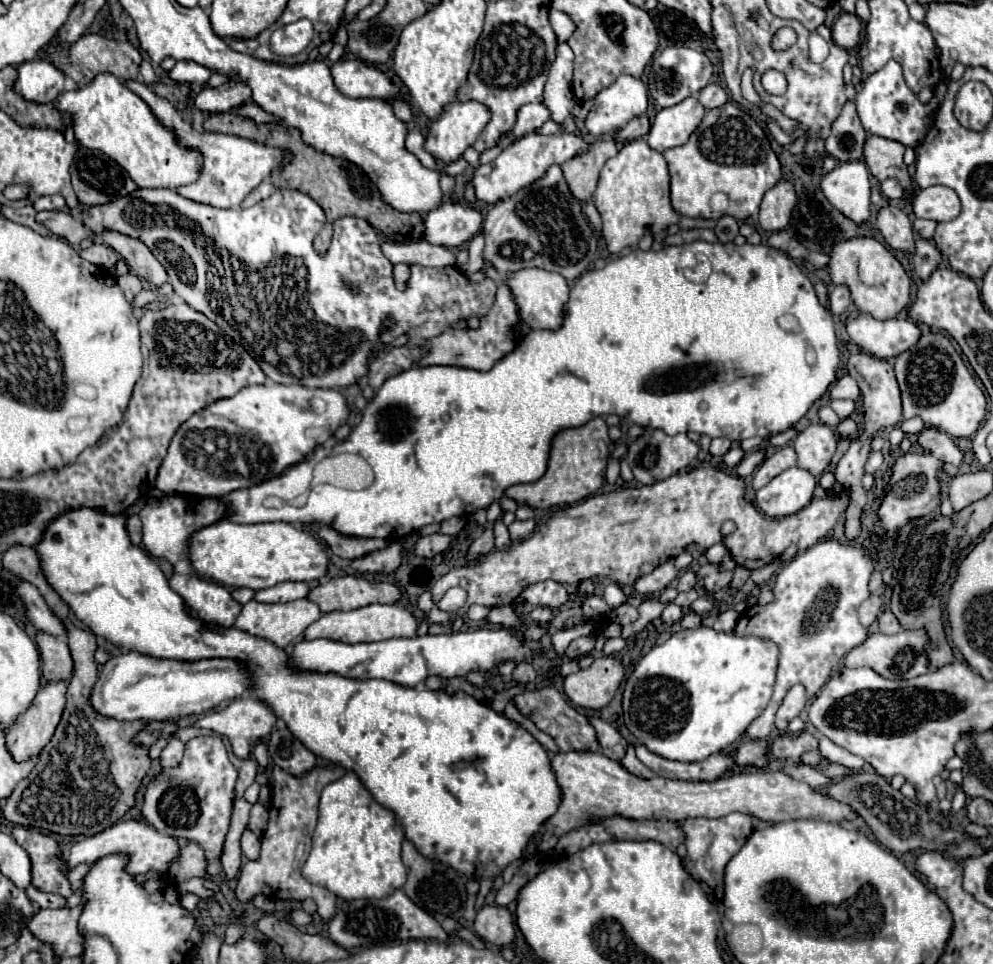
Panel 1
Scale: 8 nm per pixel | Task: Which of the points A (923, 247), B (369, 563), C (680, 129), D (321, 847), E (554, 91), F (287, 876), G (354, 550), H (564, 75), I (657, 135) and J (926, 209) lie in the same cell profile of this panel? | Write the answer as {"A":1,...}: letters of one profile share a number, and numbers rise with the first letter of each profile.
{"A":1,"B":2,"C":3,"D":4,"E":5,"F":6,"G":7,"H":5,"I":3,"J":8}

